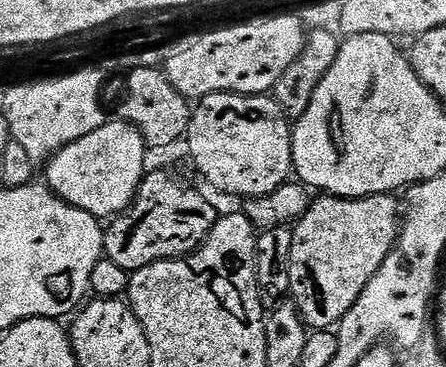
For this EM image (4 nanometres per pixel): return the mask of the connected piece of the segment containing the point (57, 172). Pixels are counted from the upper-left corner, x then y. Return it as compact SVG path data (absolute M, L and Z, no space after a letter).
M126 120L118 121L104 121L97 132L89 132L89 136L81 136L81 140L52 154L45 166L46 185L58 198L100 220L123 213L134 202L139 181L148 169L149 147L143 141L141 132Z

